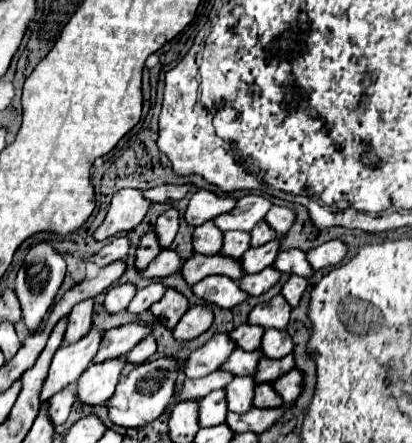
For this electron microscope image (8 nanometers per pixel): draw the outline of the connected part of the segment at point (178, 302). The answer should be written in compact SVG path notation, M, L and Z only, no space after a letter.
M168 288L166 294L156 304L152 304L150 310L156 318L162 318L168 328L174 328L188 308L190 308L188 298L176 288Z

